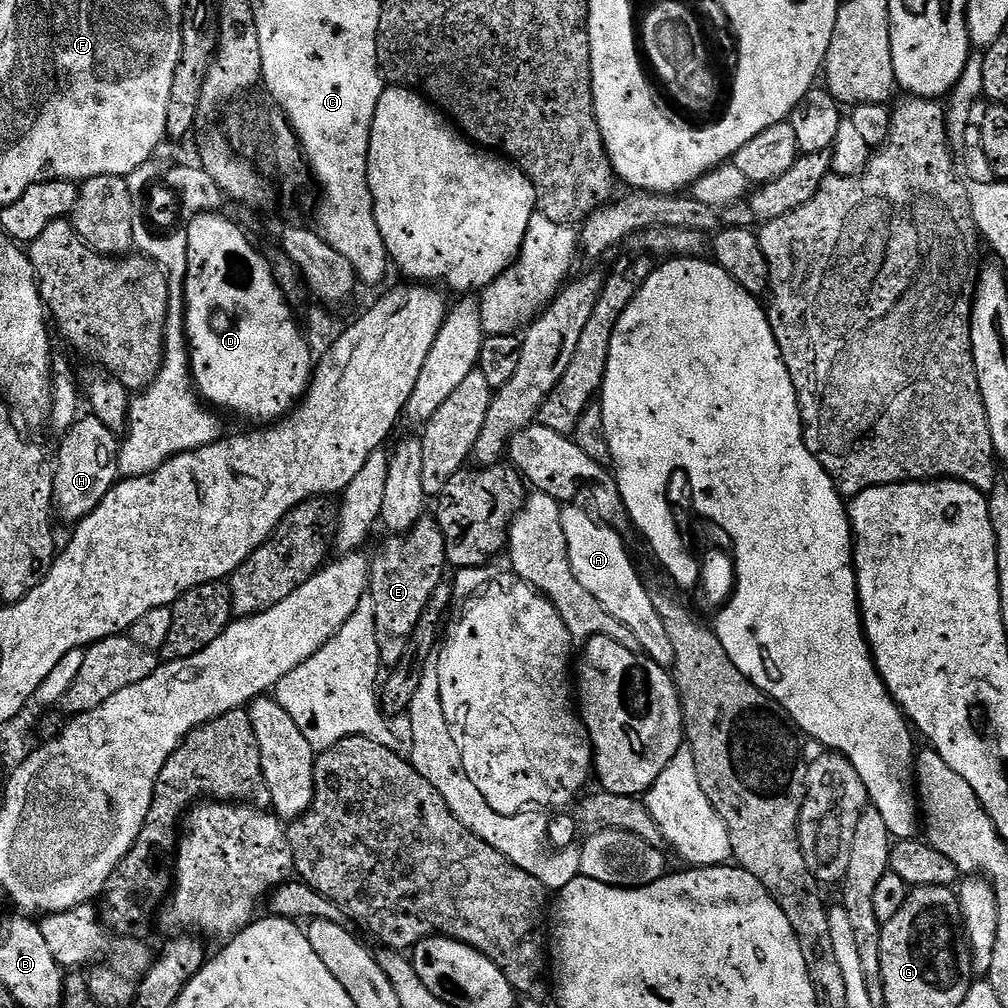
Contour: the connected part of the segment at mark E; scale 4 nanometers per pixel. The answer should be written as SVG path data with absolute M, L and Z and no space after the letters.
M422 518L411 530L403 534L392 534L389 540L381 546L370 560L370 595L374 602L374 626L376 627L376 641L381 665L391 670L400 664L402 654L406 650L406 642L410 634L414 634L414 626L418 626L418 618L426 610L430 602L430 594L445 579L444 568L448 564L444 535L434 518Z

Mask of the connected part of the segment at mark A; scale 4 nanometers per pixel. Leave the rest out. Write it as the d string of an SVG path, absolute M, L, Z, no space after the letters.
M568 506L560 513L562 518L562 534L566 536L570 566L574 570L574 578L582 582L594 598L622 626L626 626L638 638L640 652L658 662L663 668L671 669L674 662L674 646L666 635L666 626L662 626L662 618L658 618L658 610L652 601L653 593L648 592L642 577L636 573L632 560L628 557L628 548L619 531L600 523L587 508Z

